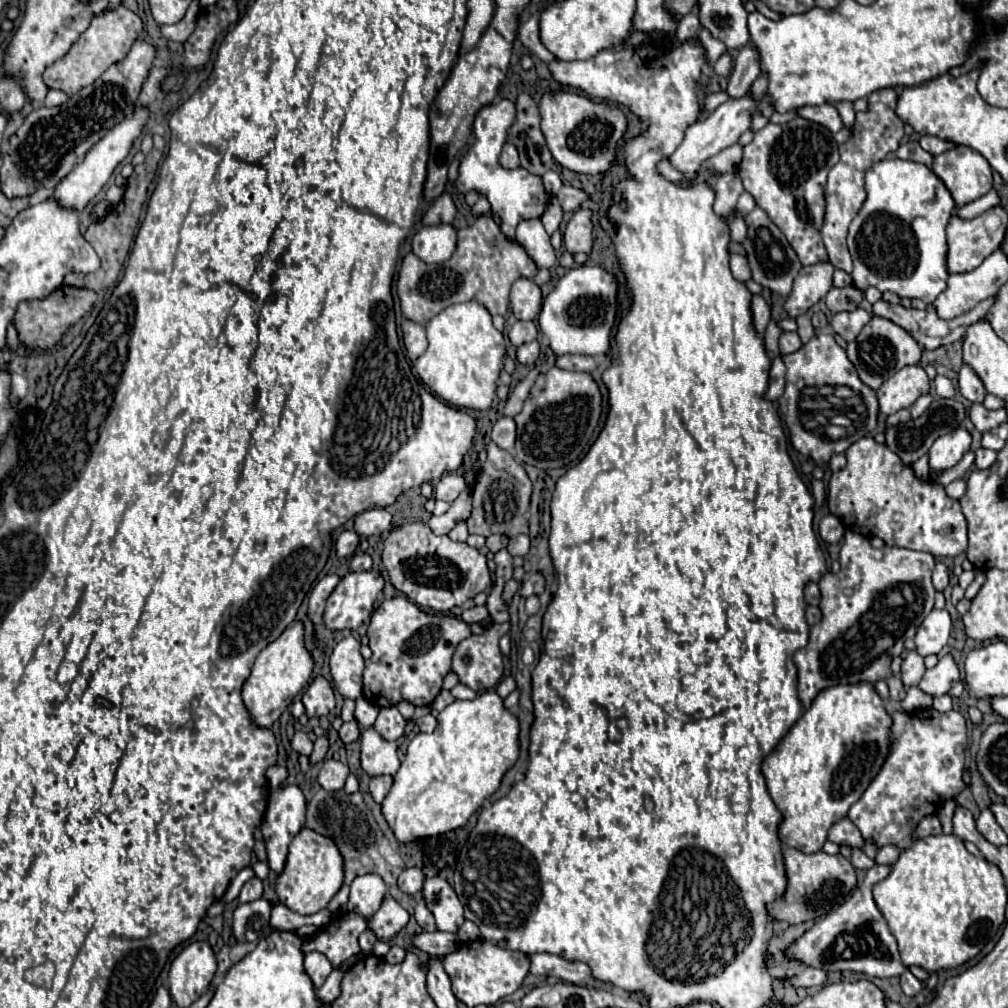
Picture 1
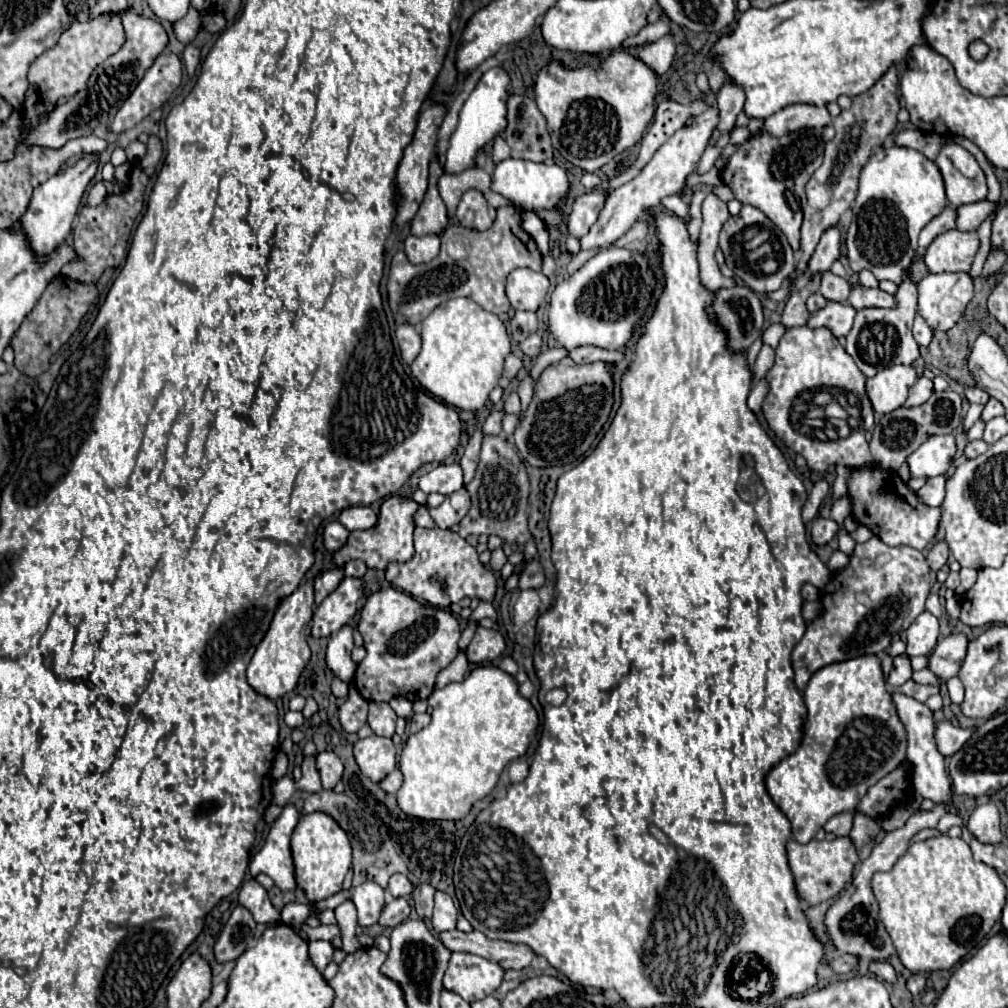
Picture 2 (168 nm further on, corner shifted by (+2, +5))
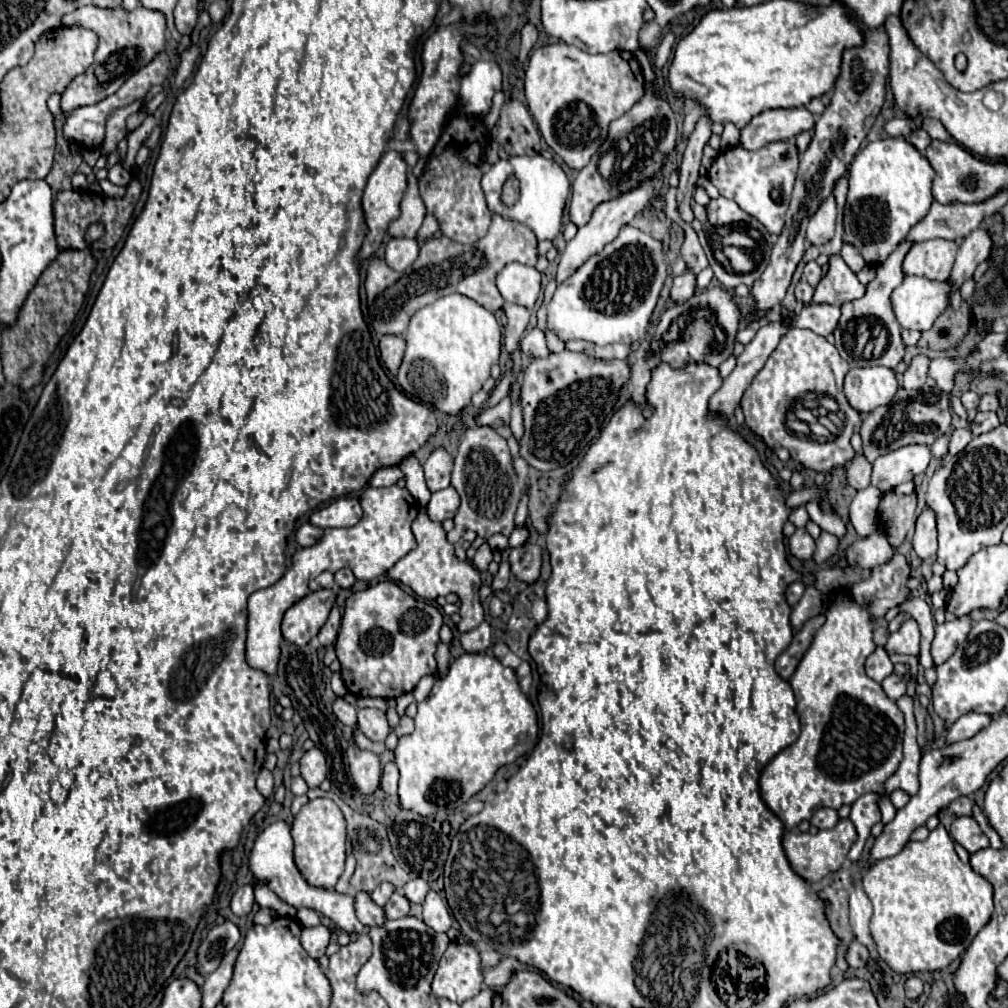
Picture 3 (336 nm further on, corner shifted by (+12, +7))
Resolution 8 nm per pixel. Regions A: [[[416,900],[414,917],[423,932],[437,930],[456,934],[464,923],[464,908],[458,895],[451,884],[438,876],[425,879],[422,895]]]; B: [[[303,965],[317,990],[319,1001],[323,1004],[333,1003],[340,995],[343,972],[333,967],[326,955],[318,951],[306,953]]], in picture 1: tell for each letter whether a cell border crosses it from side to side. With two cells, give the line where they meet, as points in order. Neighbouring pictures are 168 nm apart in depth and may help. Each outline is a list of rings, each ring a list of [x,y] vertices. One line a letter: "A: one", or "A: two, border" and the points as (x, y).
A: two, border (421, 895), (422, 900), (434, 917), (437, 929)
B: two, border (335, 968), (327, 975), (317, 990)

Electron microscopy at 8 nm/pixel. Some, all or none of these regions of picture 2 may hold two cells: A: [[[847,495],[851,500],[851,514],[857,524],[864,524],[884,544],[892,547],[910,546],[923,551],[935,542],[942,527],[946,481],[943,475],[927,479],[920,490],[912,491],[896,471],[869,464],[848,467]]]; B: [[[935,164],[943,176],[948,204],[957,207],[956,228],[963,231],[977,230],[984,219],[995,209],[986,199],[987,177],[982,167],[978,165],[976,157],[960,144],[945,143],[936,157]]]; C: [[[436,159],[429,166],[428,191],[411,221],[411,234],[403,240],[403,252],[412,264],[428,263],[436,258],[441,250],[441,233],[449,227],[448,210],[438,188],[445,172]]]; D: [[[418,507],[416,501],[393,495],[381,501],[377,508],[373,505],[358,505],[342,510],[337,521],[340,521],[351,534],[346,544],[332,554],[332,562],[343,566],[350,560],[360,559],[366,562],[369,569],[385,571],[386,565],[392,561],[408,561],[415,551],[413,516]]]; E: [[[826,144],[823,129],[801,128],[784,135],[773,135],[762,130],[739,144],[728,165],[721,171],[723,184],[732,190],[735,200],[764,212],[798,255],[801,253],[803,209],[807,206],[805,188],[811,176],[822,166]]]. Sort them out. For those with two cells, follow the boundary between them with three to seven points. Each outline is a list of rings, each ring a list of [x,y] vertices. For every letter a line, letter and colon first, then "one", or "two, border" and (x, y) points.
A: two, border (916, 491), (929, 505), (941, 505)
B: two, border (985, 199), (962, 204), (957, 207)
C: two, border (411, 234), (437, 233), (440, 235)
D: two, border (377, 507), (378, 516), (376, 523), (372, 527), (351, 532)
E: one

